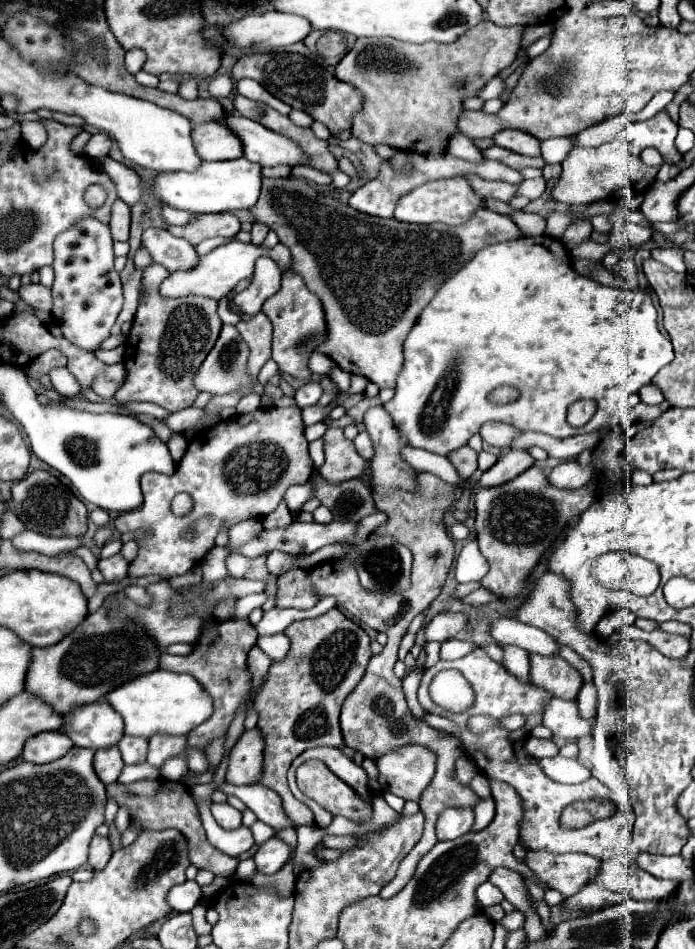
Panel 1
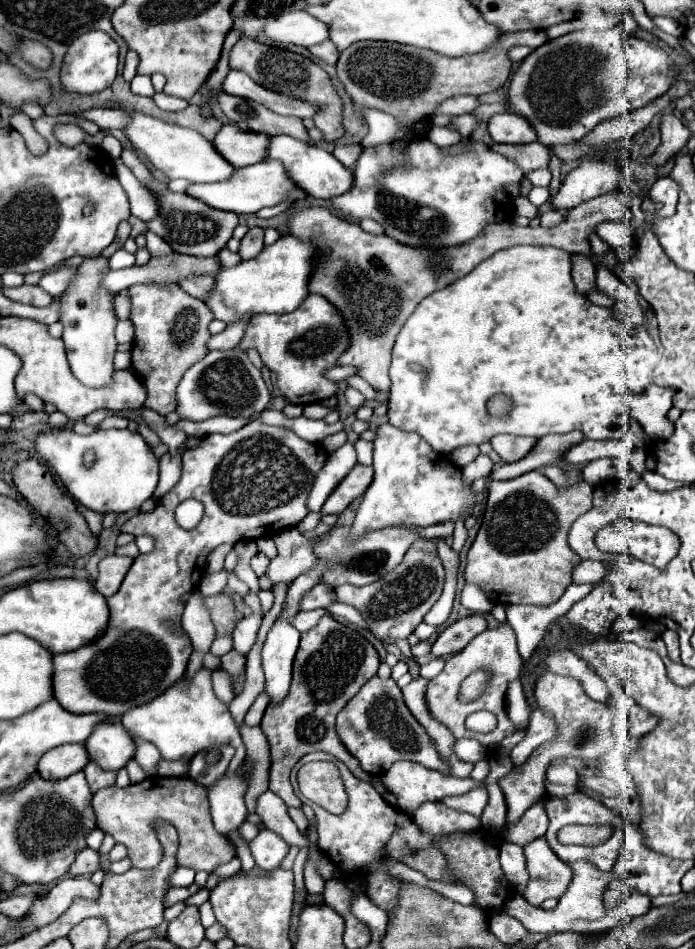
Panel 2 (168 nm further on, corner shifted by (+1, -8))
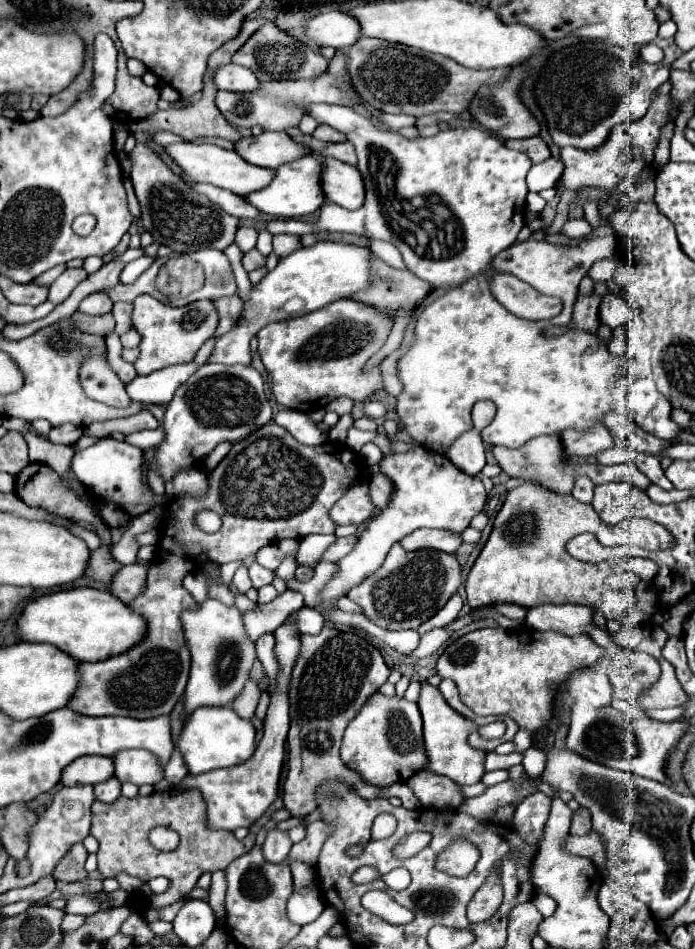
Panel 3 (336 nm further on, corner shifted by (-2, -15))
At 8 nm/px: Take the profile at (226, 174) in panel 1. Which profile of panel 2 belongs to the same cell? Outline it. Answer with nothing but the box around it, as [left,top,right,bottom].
[184,160,306,214]

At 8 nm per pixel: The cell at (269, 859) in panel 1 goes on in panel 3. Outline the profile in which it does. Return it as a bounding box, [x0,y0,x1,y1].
[263,829,291,863]

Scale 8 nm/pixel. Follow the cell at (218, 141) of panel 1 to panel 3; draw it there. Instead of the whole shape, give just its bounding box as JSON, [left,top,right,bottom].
[235,131,311,169]

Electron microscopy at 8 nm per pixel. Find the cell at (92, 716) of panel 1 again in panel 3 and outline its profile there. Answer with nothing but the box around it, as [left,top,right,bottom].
[113,749,163,787]

